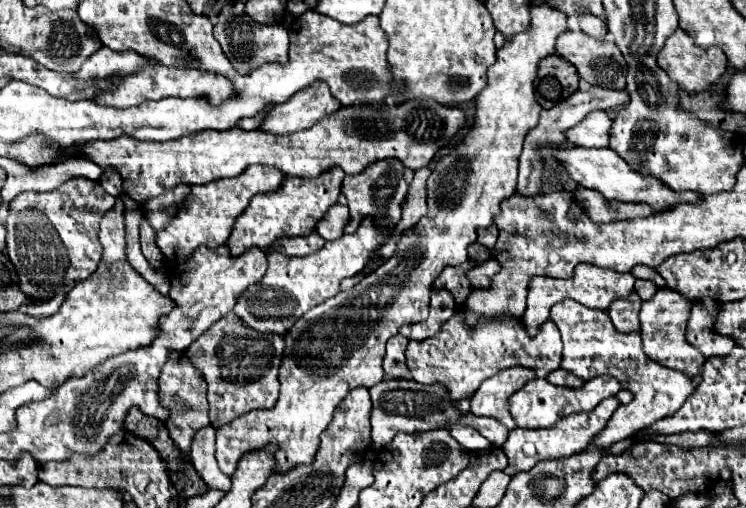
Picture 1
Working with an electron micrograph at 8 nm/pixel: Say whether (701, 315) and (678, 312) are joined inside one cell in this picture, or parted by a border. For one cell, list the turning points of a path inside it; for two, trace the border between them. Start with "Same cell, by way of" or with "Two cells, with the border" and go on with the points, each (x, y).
Two cells, with the border (692, 301), (693, 305), (691, 306), (691, 315), (688, 317), (686, 337), (688, 343), (696, 347), (705, 357), (705, 360)

